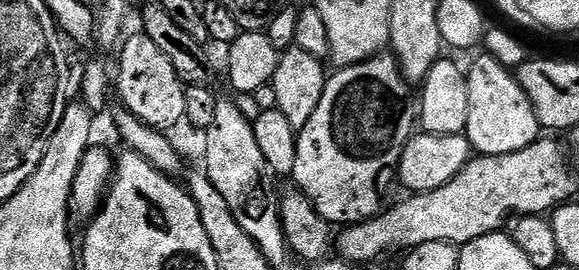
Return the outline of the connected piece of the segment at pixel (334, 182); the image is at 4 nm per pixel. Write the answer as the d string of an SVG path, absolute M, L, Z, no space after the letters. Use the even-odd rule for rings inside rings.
M377 55L371 57L369 61L360 61L356 65L346 65L337 68L336 74L329 76L324 83L324 94L322 99L318 99L318 107L314 107L314 115L310 115L310 123L306 123L306 127L302 127L298 131L297 136L297 162L294 163L294 169L291 174L291 180L294 182L295 188L307 197L309 203L318 211L318 215L322 215L322 219L326 219L329 225L333 227L347 227L349 225L357 225L363 221L369 221L381 212L380 205L380 180L392 173L399 167L402 159L403 149L413 137L414 130L418 125L418 109L414 104L414 93L409 83L403 75L400 74L400 65L396 62L395 56Z

